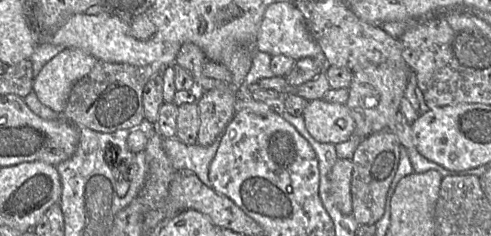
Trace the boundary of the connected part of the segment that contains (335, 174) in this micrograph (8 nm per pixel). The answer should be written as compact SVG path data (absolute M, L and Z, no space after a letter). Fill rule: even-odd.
M337 159L329 172L330 195L336 207L346 216L352 213L352 160Z

